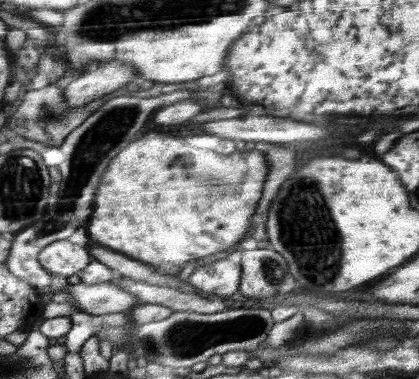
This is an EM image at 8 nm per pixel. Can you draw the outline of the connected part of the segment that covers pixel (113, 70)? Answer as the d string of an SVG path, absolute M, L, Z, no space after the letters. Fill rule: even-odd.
M120 61L104 62L100 68L96 66L96 72L85 72L72 79L63 88L63 97L67 106L84 106L128 84L132 78L132 66Z

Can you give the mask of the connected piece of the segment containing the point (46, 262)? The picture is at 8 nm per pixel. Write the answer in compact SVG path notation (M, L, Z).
M57 240L37 256L37 259L46 270L55 275L70 276L74 278L77 273L89 266L90 256L84 247L72 244L68 240Z

